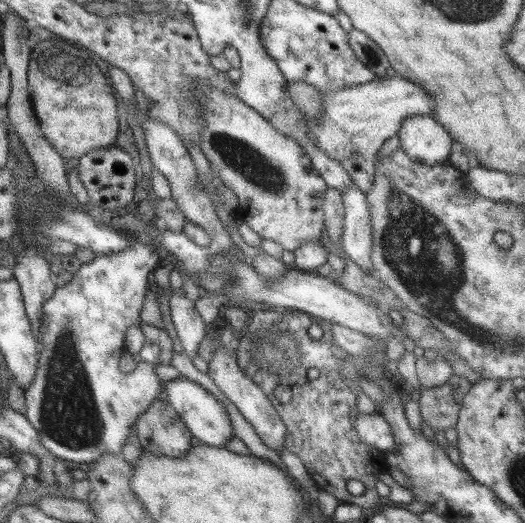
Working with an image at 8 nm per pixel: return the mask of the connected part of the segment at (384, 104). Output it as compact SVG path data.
M397 74L393 77L377 77L369 82L356 84L349 88L332 90L326 94L321 94L321 96L323 101L322 115L318 118L306 118L305 116L308 124L308 137L311 137L329 158L336 160L344 168L345 172L349 174L352 184L363 194L367 194L370 191L370 186L373 185L375 173L373 158L380 146L388 138L396 136L403 120L416 114L430 116L434 112L434 106L436 106L427 91Z

